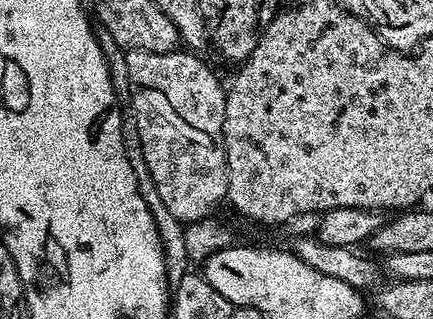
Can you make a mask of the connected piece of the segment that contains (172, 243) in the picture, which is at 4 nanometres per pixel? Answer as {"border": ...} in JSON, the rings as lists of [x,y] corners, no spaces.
{"border":[[[99,29],[97,35],[98,43],[104,52],[106,63],[109,65],[110,75],[113,78],[113,92],[121,112],[121,135],[124,141],[124,150],[128,157],[128,164],[132,165],[132,172],[136,176],[137,187],[140,188],[140,194],[143,196],[144,202],[148,204],[149,211],[152,212],[158,235],[161,238],[161,248],[164,252],[166,280],[169,285],[173,286],[179,283],[190,270],[191,259],[188,250],[186,250],[185,225],[176,220],[176,216],[165,207],[164,200],[161,199],[160,192],[156,189],[155,181],[152,180],[152,174],[144,158],[143,142],[140,140],[140,130],[137,127],[135,109],[132,103],[131,85],[128,84],[127,51],[118,46],[116,40],[112,40],[112,35],[108,31]]]}

